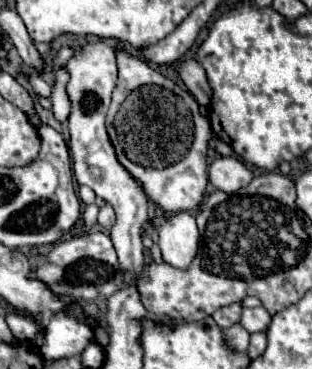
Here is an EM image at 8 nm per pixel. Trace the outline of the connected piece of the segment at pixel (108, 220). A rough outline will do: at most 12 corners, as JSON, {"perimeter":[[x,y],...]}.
{"perimeter":[[109,204],[99,210],[99,224],[111,230],[115,212]]}

